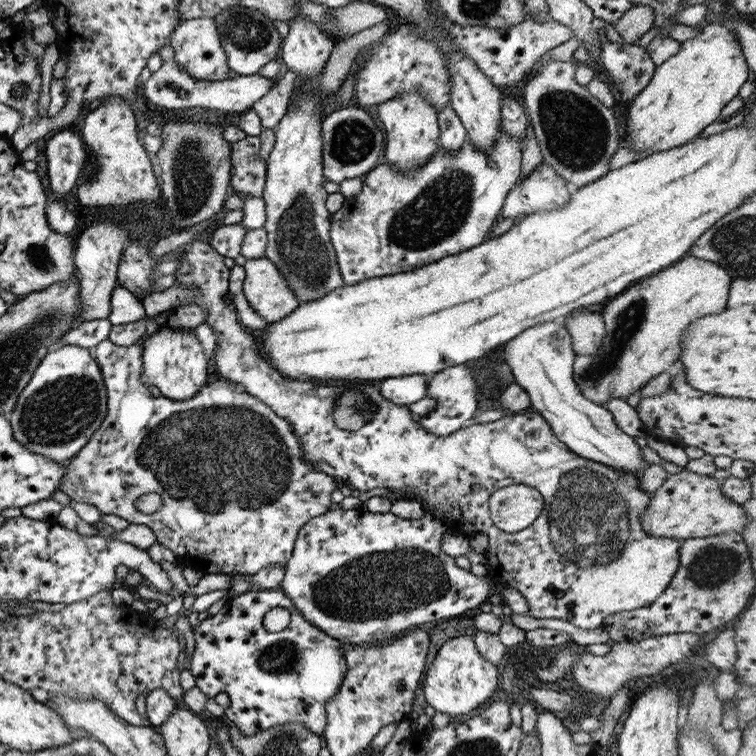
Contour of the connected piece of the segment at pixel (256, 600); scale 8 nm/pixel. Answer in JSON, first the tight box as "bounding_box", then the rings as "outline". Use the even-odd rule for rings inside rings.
{"bounding_box":[188,589,345,736],"outline":[[[279,589],[271,591],[247,591],[234,596],[214,615],[208,615],[189,635],[194,642],[193,656],[188,668],[198,687],[207,698],[214,698],[220,692],[226,692],[231,703],[224,716],[234,722],[244,736],[256,732],[285,726],[298,721],[312,732],[323,736],[327,723],[326,705],[339,688],[345,677],[344,646],[333,636],[320,630],[315,624],[304,618],[303,614],[288,600],[288,596]],[[284,607],[291,612],[290,624],[282,632],[268,632],[263,625],[266,612],[272,608]]]}

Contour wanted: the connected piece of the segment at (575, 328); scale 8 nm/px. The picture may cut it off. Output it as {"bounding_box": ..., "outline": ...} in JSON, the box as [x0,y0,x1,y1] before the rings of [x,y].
{"bounding_box":[563,308,606,355],"outline":[[[578,308],[563,319],[570,333],[572,346],[577,355],[597,354],[606,336],[605,322],[600,312]]]}

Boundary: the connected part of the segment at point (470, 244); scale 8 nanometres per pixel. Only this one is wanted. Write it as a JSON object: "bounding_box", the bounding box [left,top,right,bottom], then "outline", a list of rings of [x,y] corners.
{"bounding_box":[330,129,522,285],"outline":[[[500,129],[497,141],[488,154],[477,149],[467,138],[455,153],[439,146],[417,171],[410,171],[409,174],[381,161],[364,176],[362,192],[346,198],[340,210],[332,213],[330,242],[345,284],[353,285],[371,278],[410,272],[482,244],[502,212],[508,193],[520,178],[522,146],[520,141]]]}

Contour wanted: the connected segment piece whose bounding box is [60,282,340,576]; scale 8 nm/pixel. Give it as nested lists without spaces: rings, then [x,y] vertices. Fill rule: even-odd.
[[[178,283],[169,287],[168,289],[157,292],[152,292],[146,295],[142,300],[144,311],[146,312],[146,318],[148,320],[148,328],[146,328],[146,334],[132,346],[116,346],[112,344],[108,339],[99,342],[92,349],[93,357],[96,359],[98,366],[100,367],[105,387],[107,388],[107,415],[102,421],[102,424],[96,429],[96,432],[91,436],[91,439],[84,445],[84,448],[80,452],[76,453],[76,457],[73,457],[67,462],[66,475],[62,479],[62,485],[60,485],[60,492],[64,492],[70,497],[72,502],[80,502],[86,504],[96,505],[96,508],[106,515],[115,515],[124,518],[129,524],[144,524],[148,526],[153,532],[158,542],[170,548],[172,552],[176,554],[178,561],[184,564],[188,568],[194,568],[199,570],[203,575],[209,574],[245,574],[253,575],[259,570],[262,570],[265,566],[272,566],[273,564],[279,564],[285,567],[290,560],[295,547],[295,540],[304,524],[308,521],[326,514],[329,510],[329,506],[332,506],[332,492],[340,487],[340,483],[328,476],[328,474],[322,474],[322,471],[312,468],[312,464],[306,464],[304,462],[304,450],[302,450],[303,442],[300,437],[297,437],[293,426],[284,417],[278,416],[267,404],[264,404],[263,400],[257,399],[255,396],[248,394],[245,390],[241,390],[239,386],[234,383],[230,383],[226,380],[219,380],[213,383],[206,383],[200,390],[188,400],[168,400],[164,396],[159,398],[154,397],[148,391],[148,385],[142,383],[140,374],[143,373],[142,351],[143,342],[147,335],[152,335],[156,332],[160,326],[154,322],[153,318],[163,311],[168,309],[178,308],[180,305],[193,304],[202,297],[202,290],[198,286],[184,286],[183,283]],[[159,493],[162,500],[162,508],[154,514],[144,514],[138,511],[136,508],[136,500],[144,494]]]

